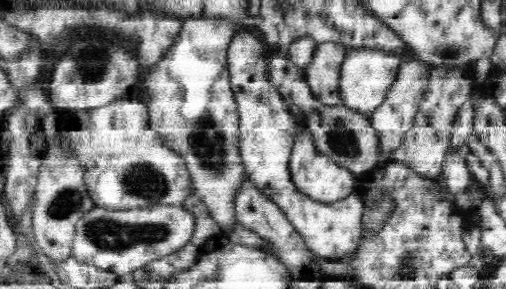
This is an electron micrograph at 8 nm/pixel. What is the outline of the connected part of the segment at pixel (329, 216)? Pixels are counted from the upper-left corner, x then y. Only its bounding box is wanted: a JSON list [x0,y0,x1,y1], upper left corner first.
[227,33,363,260]

